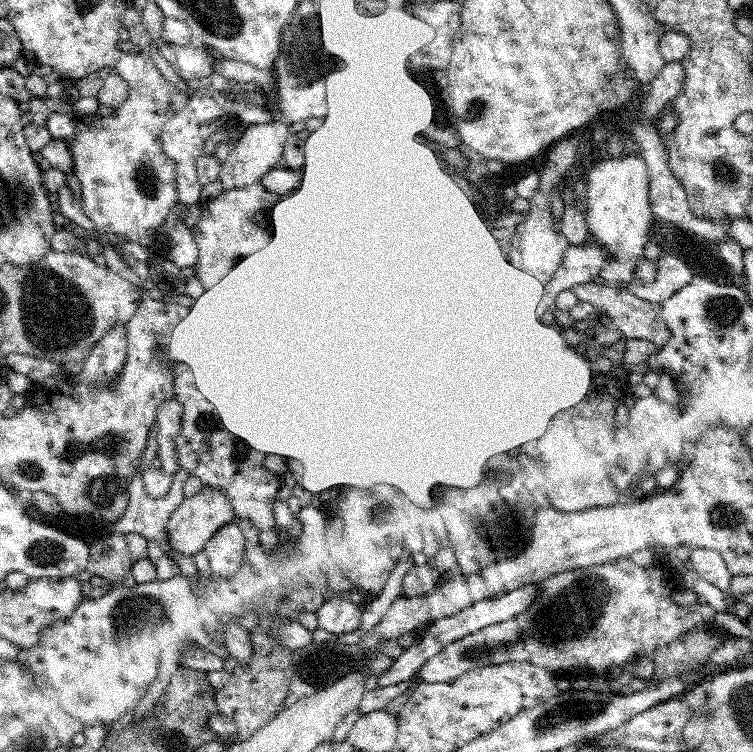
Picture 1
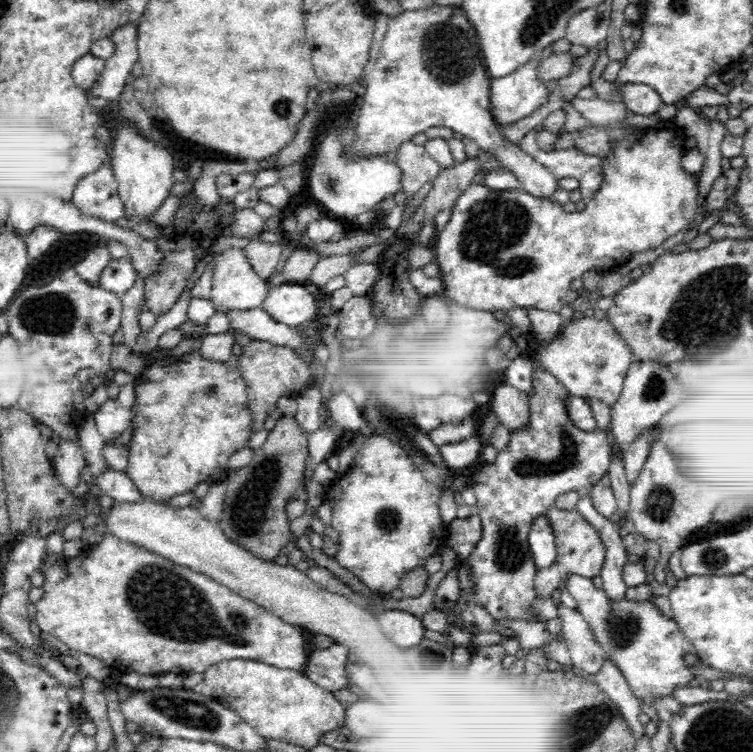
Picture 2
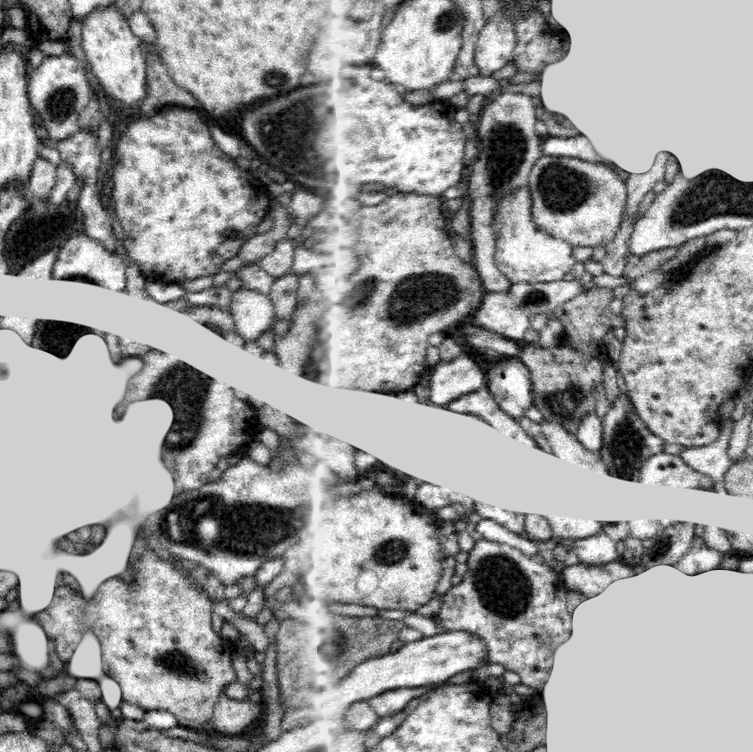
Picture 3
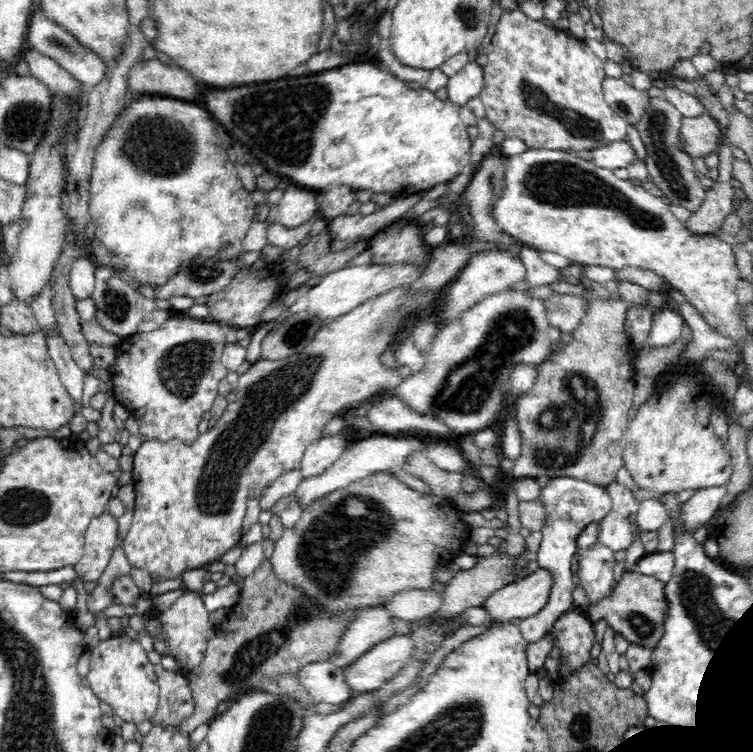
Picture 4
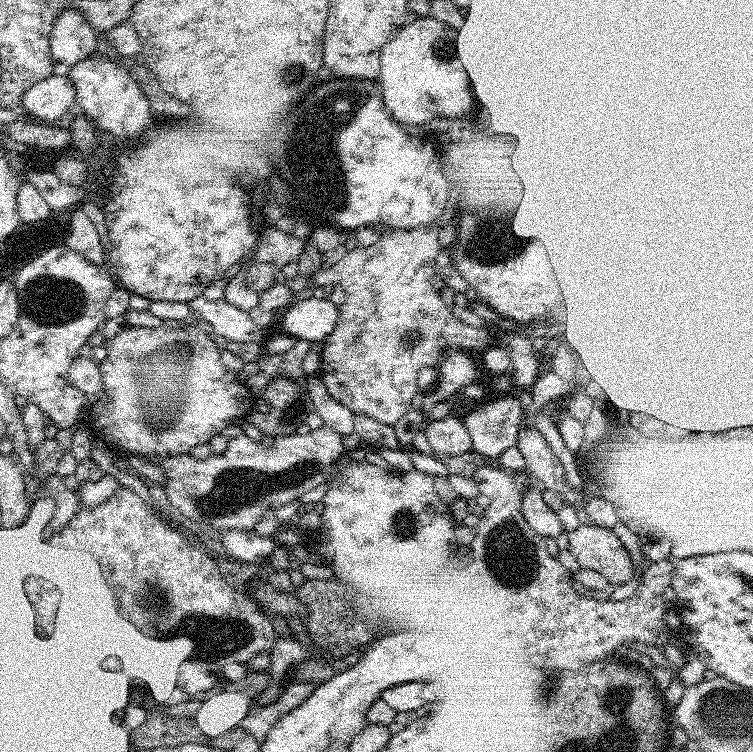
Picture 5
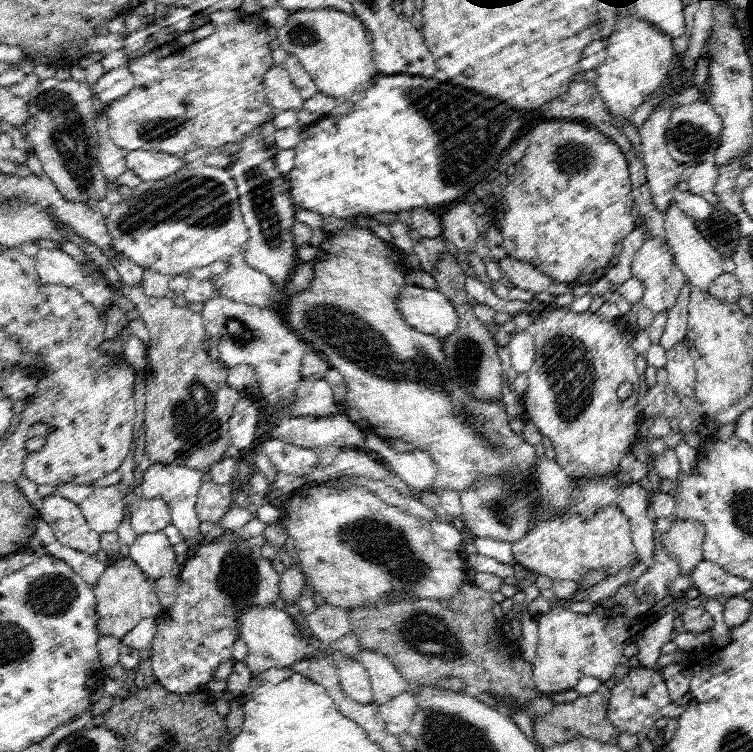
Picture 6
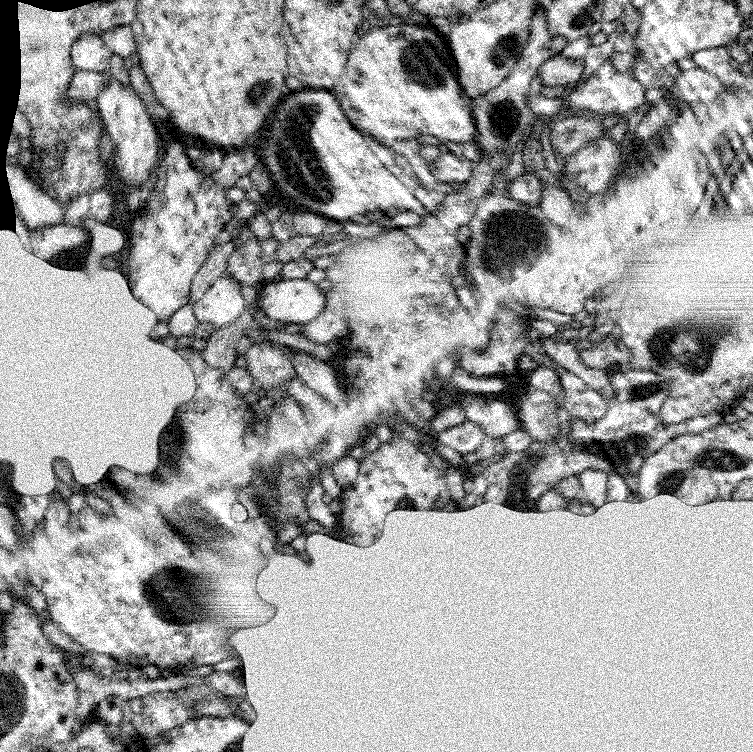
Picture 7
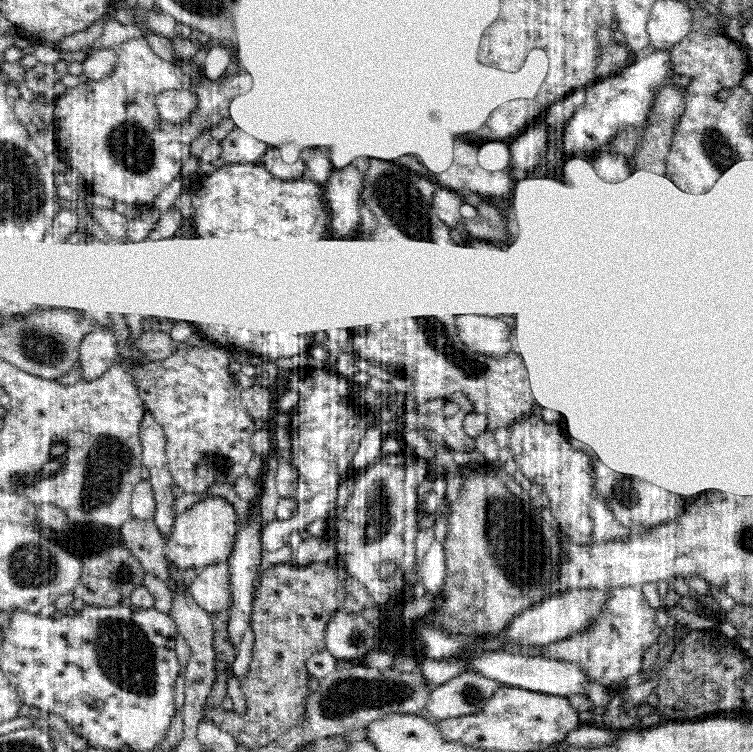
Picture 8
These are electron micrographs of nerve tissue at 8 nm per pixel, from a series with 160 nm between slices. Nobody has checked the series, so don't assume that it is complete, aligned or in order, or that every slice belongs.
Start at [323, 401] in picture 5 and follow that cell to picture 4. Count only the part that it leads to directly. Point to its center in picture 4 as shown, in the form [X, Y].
[320, 455]

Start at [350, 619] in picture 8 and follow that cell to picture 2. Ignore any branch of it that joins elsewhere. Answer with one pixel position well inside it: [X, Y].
[406, 632]

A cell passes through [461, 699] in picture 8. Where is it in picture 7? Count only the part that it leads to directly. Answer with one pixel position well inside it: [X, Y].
[141, 595]

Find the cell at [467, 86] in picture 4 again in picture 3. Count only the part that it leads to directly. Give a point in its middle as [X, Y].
[494, 48]

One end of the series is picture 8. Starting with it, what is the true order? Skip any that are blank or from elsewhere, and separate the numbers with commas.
8, 1, 2, 7, 5, 3, 6, 4

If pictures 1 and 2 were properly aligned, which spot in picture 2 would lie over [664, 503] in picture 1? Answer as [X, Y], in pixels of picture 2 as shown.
[77, 498]

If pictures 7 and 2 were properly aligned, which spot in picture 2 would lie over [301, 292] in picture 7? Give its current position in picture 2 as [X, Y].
[314, 296]

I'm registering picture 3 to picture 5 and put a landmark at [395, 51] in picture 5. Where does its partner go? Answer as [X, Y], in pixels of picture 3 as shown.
[390, 37]

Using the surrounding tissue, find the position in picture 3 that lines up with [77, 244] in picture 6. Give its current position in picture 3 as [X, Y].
[695, 229]

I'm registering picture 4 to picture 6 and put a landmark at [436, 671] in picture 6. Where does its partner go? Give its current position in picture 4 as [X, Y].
[294, 651]

